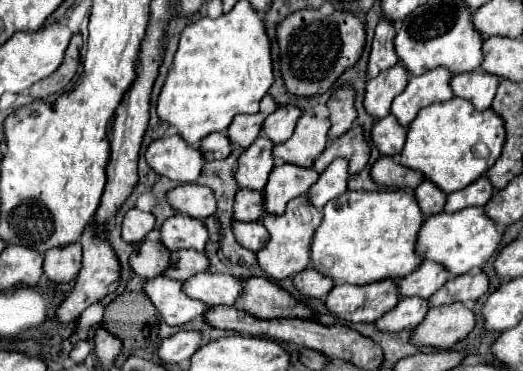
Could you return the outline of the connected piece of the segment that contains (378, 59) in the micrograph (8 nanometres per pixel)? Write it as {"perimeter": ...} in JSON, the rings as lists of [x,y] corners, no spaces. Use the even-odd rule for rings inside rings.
{"perimeter":[[[381,19],[375,29],[373,43],[371,43],[371,55],[369,55],[369,63],[367,63],[369,77],[375,77],[381,71],[385,71],[397,63],[395,51],[393,51],[393,37],[395,37],[395,27],[391,27],[391,23],[383,23],[383,19]]]}

